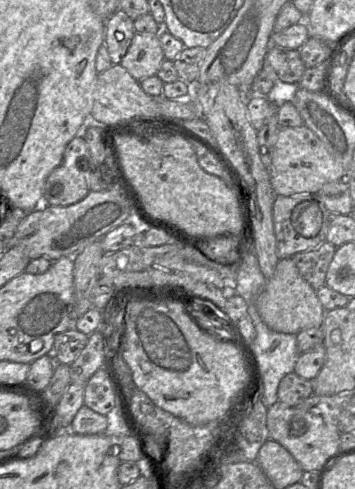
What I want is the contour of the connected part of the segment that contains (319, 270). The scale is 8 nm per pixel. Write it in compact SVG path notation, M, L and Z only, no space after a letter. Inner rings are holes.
M325 241L315 249L300 252L291 257L302 277L316 291L325 285L326 273L336 248Z

